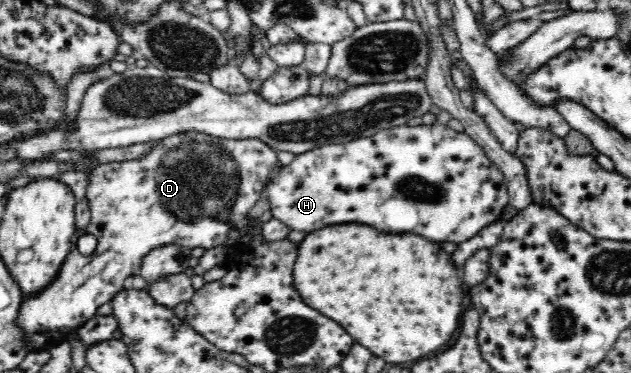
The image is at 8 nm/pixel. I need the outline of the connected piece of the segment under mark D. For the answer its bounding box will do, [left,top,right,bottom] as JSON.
[17,130,278,352]

